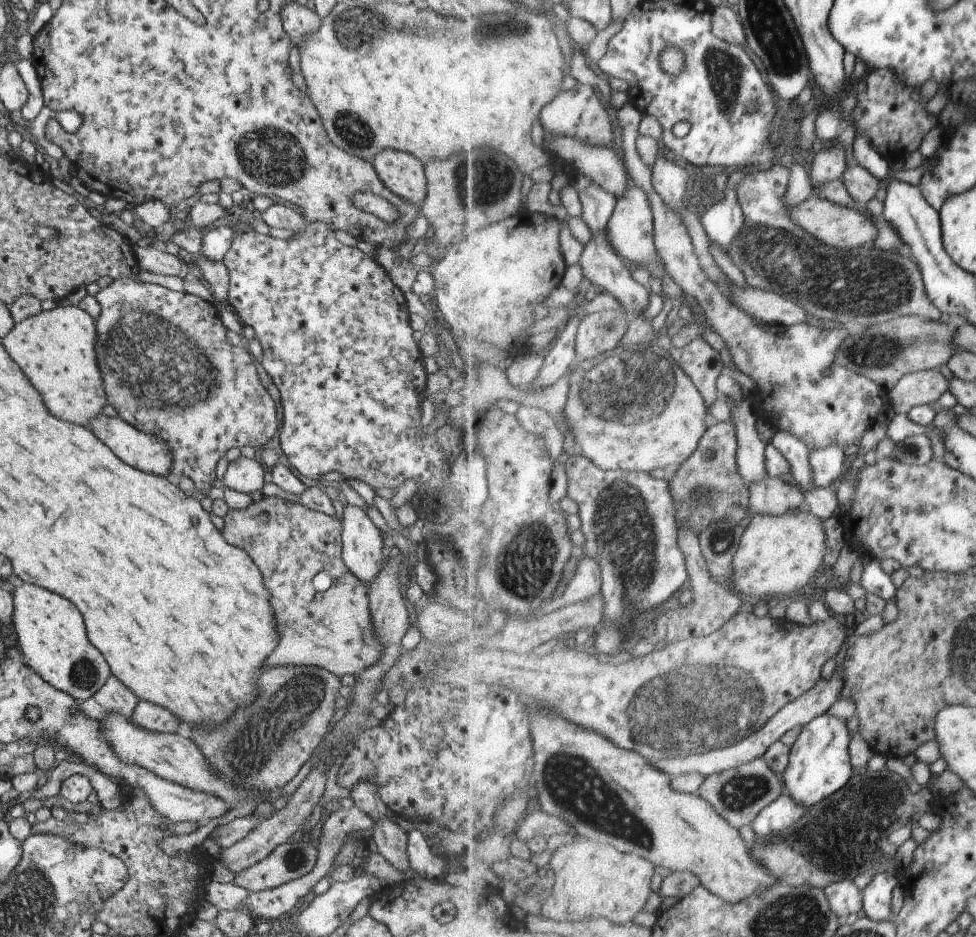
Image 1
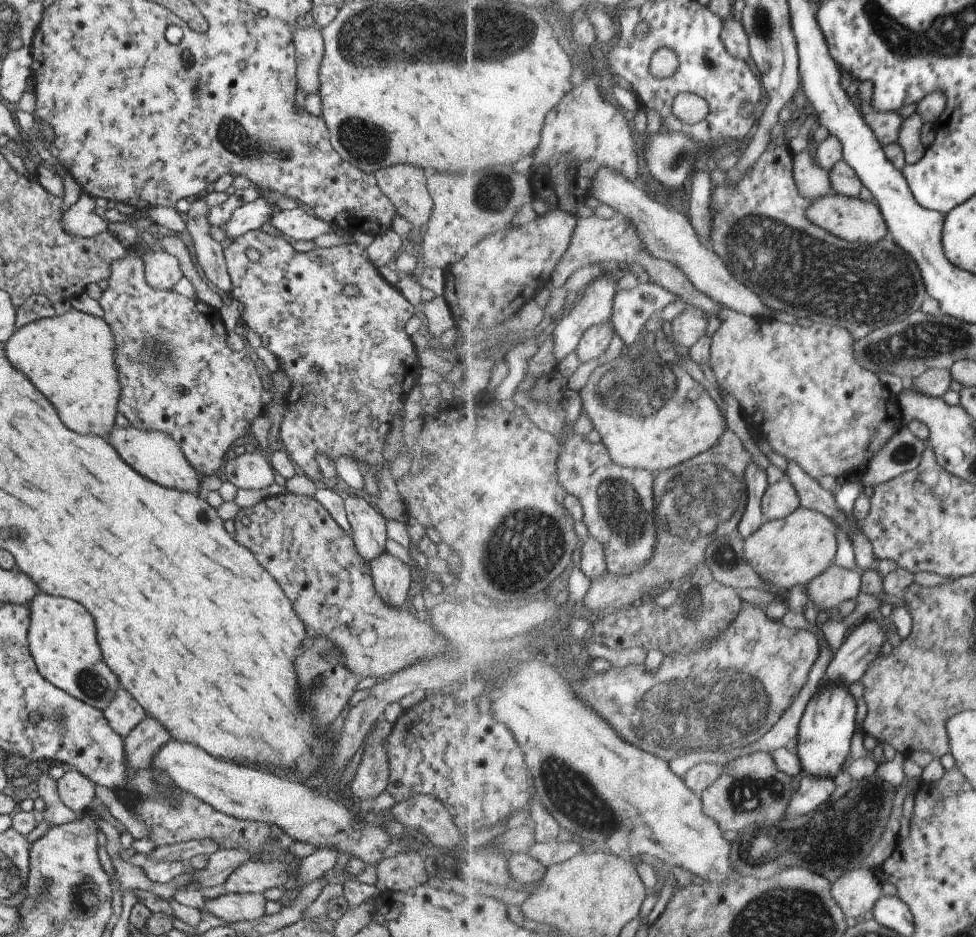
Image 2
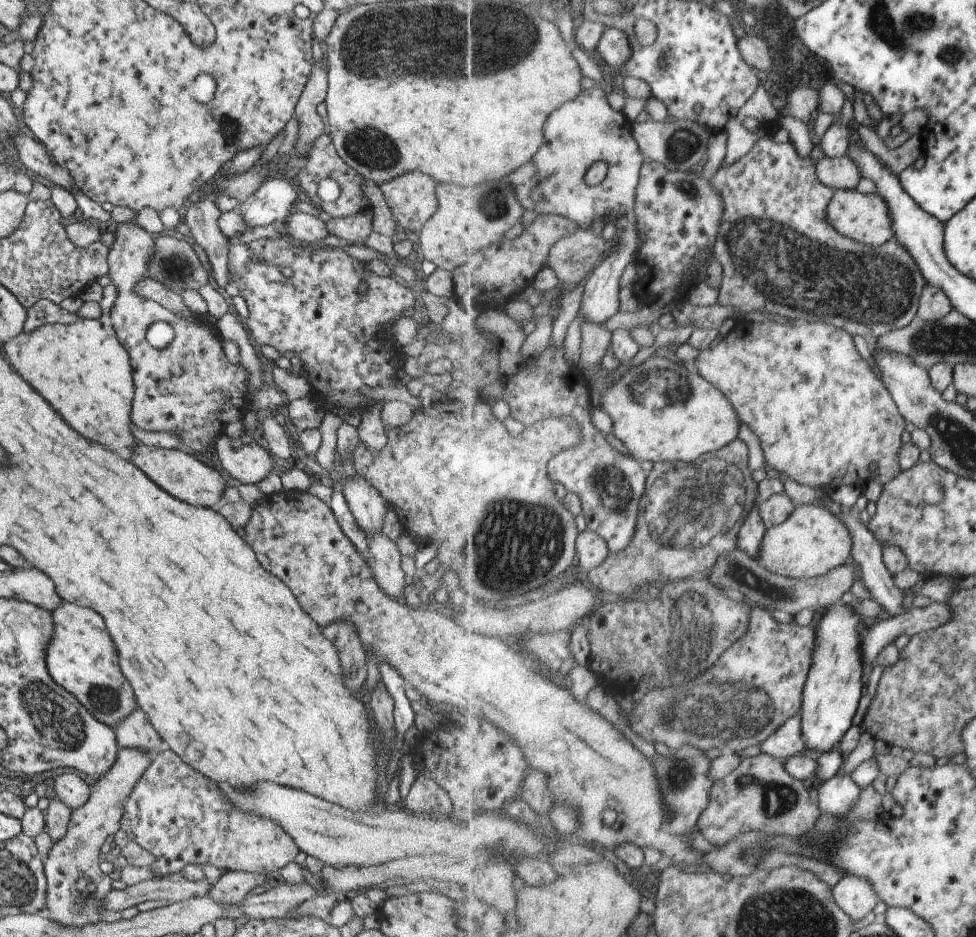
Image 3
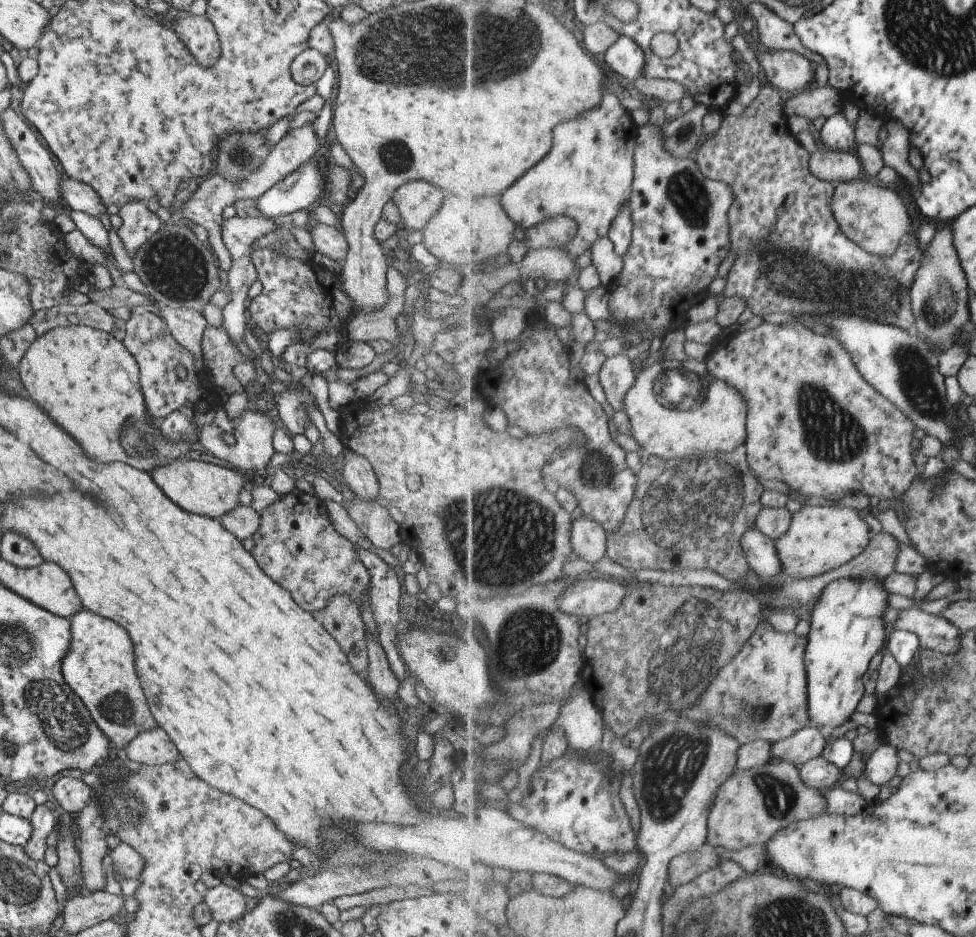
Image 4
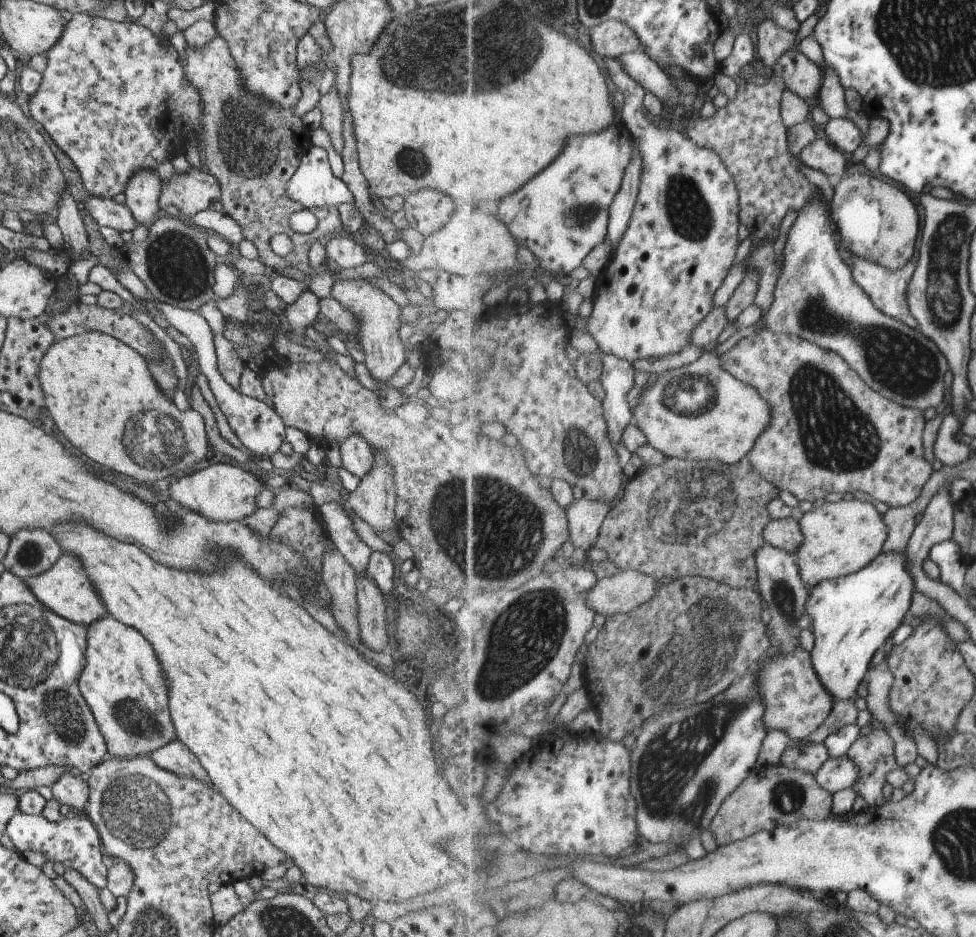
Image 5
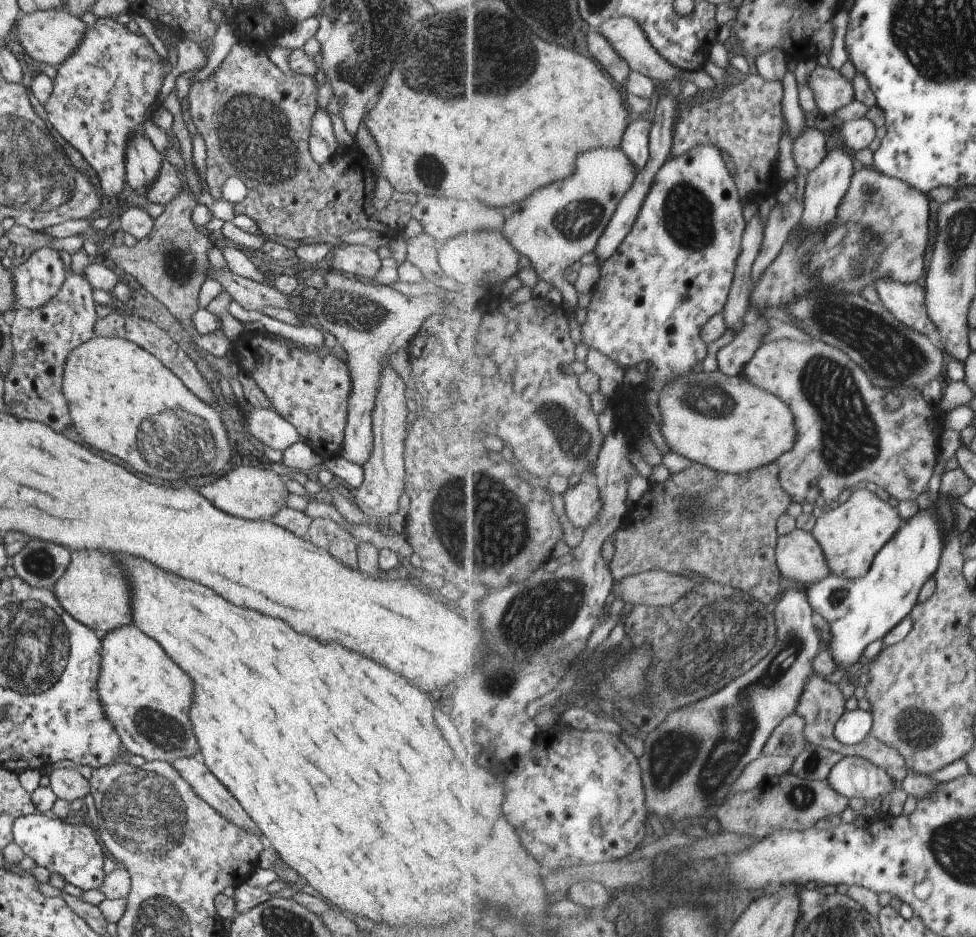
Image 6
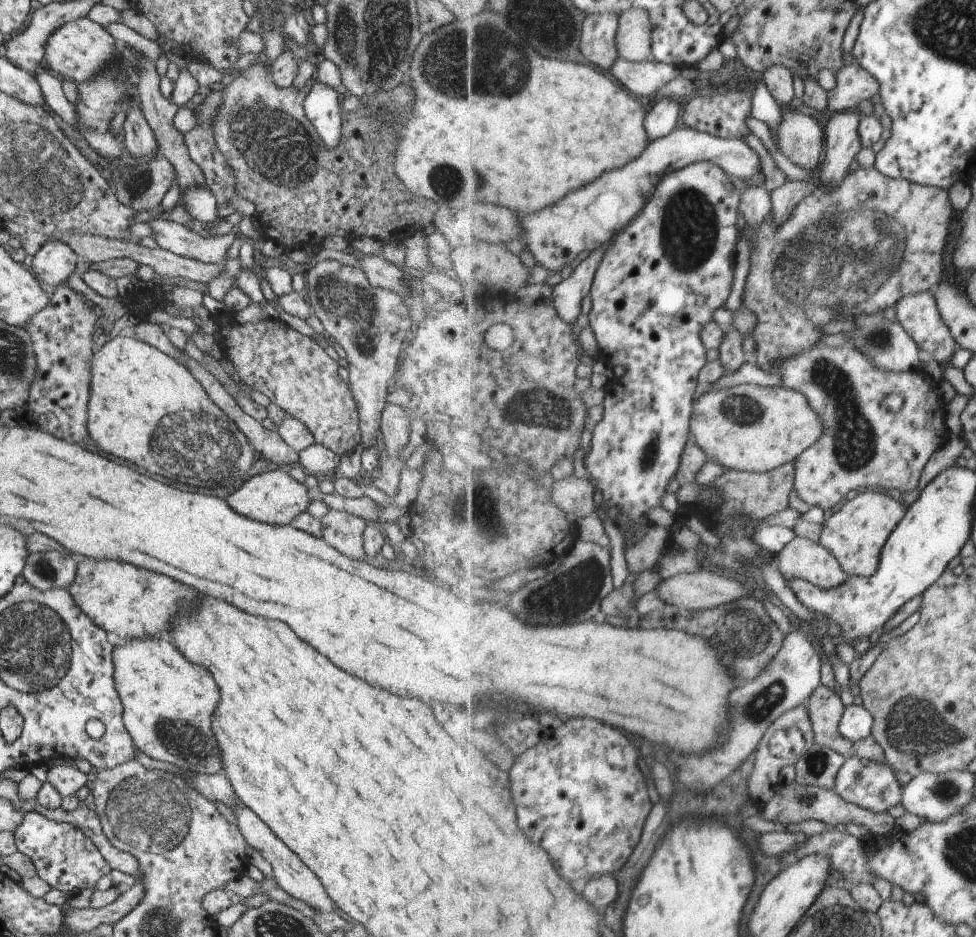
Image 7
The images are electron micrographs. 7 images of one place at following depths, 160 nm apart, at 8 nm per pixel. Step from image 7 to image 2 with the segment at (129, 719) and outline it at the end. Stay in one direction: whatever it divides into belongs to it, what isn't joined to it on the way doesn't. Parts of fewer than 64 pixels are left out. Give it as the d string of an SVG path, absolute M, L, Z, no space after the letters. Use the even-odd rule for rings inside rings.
M36 594L27 608L30 612L28 649L40 675L59 690L102 711L113 700L120 684L101 656L89 612L73 600L47 594Z

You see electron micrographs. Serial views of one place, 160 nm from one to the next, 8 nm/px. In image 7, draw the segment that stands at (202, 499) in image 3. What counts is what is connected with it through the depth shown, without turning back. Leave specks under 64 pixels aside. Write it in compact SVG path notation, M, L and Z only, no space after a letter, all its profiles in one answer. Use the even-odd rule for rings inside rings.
M286 467L262 472L248 478L235 488L224 500L225 504L243 517L269 525L289 525L289 522L301 514L312 502L303 484L298 484L287 473Z

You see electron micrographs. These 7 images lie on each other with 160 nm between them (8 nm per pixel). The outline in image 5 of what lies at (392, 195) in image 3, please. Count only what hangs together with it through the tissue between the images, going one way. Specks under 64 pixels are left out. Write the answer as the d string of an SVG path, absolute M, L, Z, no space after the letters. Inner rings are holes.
M421 189L404 197L402 211L407 226L428 237L446 223L456 205L445 193L435 189Z

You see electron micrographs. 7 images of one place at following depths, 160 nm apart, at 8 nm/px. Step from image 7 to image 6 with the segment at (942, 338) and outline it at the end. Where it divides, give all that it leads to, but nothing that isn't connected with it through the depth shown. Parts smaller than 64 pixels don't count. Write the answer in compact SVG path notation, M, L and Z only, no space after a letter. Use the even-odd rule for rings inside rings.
M875 281L881 302L909 328L929 338L937 339L939 329L932 321L926 303L926 290L921 283L903 284L901 281Z

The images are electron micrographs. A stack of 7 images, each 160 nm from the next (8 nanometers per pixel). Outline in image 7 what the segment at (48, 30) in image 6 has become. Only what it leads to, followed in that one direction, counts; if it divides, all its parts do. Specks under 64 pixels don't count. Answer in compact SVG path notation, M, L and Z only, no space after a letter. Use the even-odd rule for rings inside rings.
M86 17L69 20L69 22L61 24L57 30L53 30L49 34L49 38L45 40L42 64L65 78L71 78L76 82L85 82L99 70L105 70L105 66L111 64L113 58L120 56L119 45L118 41L114 41L105 32L103 25L96 24Z

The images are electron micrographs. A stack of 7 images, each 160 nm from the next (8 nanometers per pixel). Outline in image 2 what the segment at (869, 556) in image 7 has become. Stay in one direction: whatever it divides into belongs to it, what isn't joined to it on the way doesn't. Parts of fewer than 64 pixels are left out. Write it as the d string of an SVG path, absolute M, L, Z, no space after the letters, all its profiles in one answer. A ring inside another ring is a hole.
M799 507L787 518L769 521L744 541L745 559L764 581L789 591L797 584L807 585L835 563L838 553L837 524L824 512Z

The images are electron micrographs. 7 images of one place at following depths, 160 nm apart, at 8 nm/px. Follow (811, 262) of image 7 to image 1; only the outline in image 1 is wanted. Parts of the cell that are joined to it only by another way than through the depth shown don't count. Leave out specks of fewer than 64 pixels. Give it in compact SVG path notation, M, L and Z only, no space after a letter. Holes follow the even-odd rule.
M815 195L792 207L790 214L794 222L801 228L809 231L814 237L822 240L830 247L837 247L838 249L856 249L869 246L875 242L879 234L879 227L876 222L864 212Z

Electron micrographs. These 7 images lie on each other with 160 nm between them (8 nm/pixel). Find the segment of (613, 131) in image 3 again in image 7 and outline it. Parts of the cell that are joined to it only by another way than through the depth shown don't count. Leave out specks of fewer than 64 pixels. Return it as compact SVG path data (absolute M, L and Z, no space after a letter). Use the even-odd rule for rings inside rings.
M691 127L674 129L671 134L651 143L648 151L637 160L623 168L607 171L594 183L570 192L556 205L523 217L524 238L521 240L548 274L559 272L563 266L582 254L601 249L637 220L665 175L701 161L715 162L729 176L741 179L751 178L761 172L761 156L742 139L718 137Z

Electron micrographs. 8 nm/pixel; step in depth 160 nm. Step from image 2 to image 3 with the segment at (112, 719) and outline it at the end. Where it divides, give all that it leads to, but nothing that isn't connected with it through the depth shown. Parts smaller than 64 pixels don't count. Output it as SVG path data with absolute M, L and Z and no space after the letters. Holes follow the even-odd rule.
M139 708L131 711L112 731L119 749L137 749L151 756L161 740Z

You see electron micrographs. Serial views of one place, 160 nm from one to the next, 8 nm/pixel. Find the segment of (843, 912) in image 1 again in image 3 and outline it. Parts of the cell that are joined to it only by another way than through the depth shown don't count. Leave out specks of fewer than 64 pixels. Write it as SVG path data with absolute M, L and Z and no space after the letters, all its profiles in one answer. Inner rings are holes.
M845 875L833 887L836 903L852 919L860 921L875 910L880 898L873 885L863 877Z

